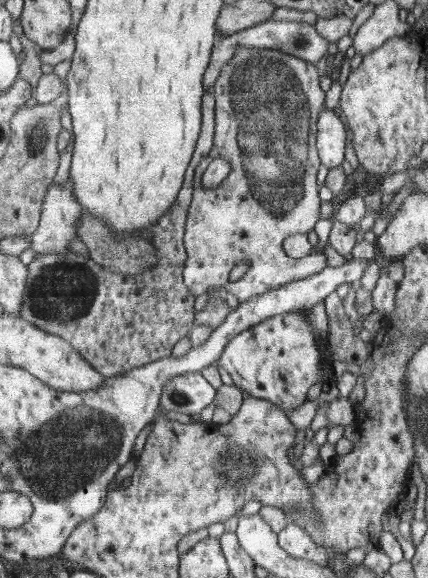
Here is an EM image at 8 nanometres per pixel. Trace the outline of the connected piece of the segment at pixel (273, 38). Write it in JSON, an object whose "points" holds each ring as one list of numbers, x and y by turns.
{"points":[[268,19,266,22,226,36,216,43,209,69,205,73,205,86,208,86,208,88,215,86,218,77,222,76,222,68,225,68,228,65,228,61,236,55,236,49,240,45,244,45,244,47,258,47,260,49,276,49,314,64,318,64,326,56,326,52,330,48,328,46,328,40,322,38,318,34,316,26,312,24,302,23,301,21,290,22,286,20]]}

